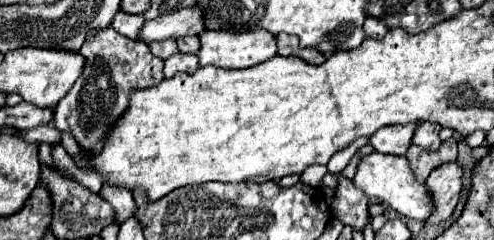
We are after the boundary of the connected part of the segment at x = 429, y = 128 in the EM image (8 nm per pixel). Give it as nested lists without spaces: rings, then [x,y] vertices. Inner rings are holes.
[[[421,122],[421,124],[417,124],[417,130],[413,134],[413,144],[423,146],[425,150],[437,150],[441,146],[439,130],[441,130],[441,126],[433,124],[433,122]]]

